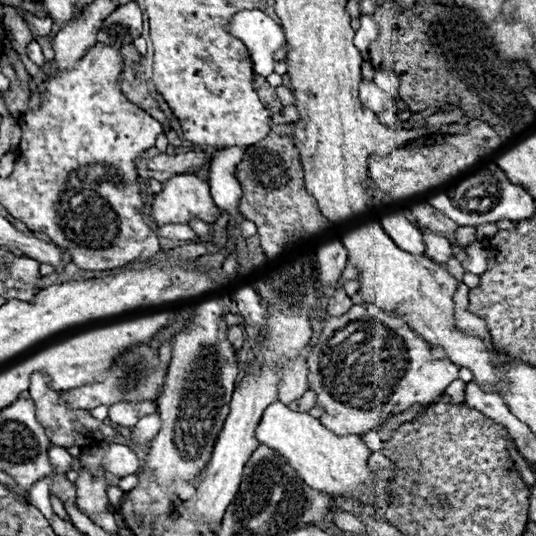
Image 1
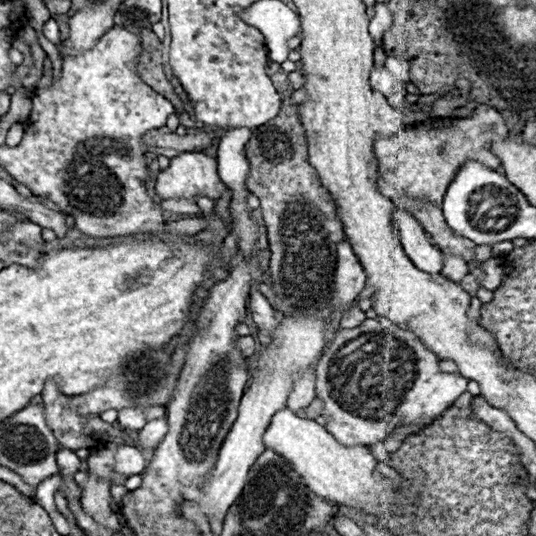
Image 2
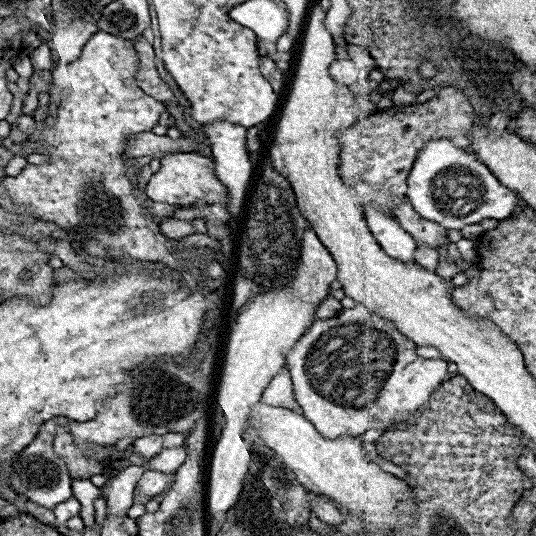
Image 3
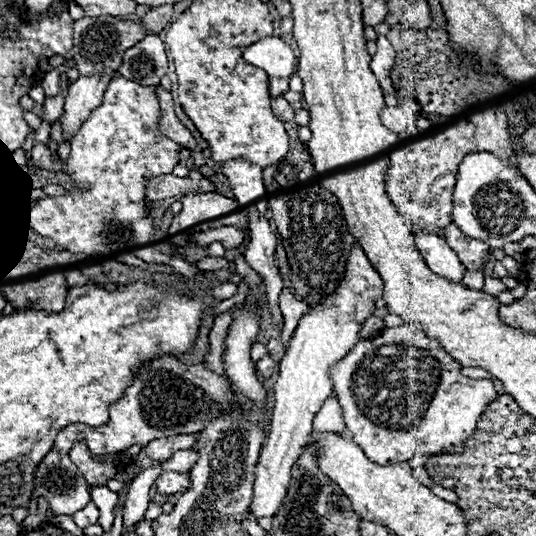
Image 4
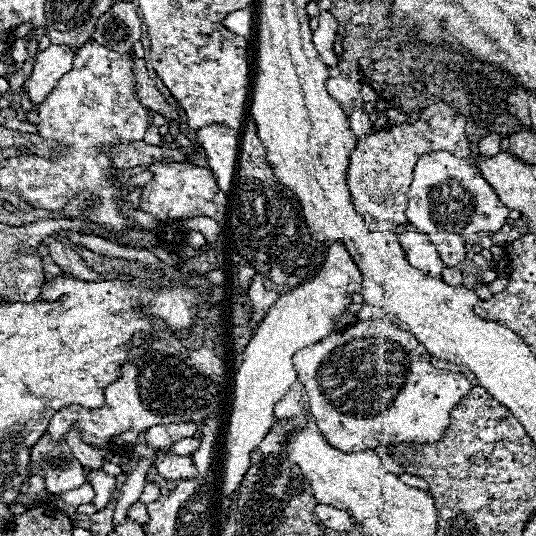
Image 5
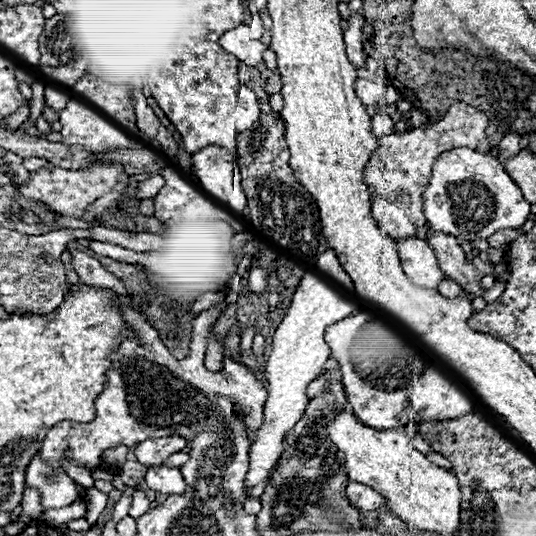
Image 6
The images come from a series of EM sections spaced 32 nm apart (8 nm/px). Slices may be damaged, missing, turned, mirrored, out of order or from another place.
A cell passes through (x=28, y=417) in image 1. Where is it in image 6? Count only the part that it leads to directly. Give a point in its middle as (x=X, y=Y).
(x=58, y=491)

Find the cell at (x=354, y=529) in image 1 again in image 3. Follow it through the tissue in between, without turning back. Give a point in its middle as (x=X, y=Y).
(x=321, y=507)

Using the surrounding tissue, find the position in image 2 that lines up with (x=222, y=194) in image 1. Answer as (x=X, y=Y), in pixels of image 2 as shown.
(x=228, y=171)

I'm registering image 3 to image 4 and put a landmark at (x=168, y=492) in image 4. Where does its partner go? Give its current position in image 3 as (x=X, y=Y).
(x=153, y=491)

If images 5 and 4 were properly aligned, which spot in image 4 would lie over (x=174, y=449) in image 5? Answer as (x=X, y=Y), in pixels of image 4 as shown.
(x=175, y=462)

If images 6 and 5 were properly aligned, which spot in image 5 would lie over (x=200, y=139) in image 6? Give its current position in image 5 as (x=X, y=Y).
(x=206, y=114)

